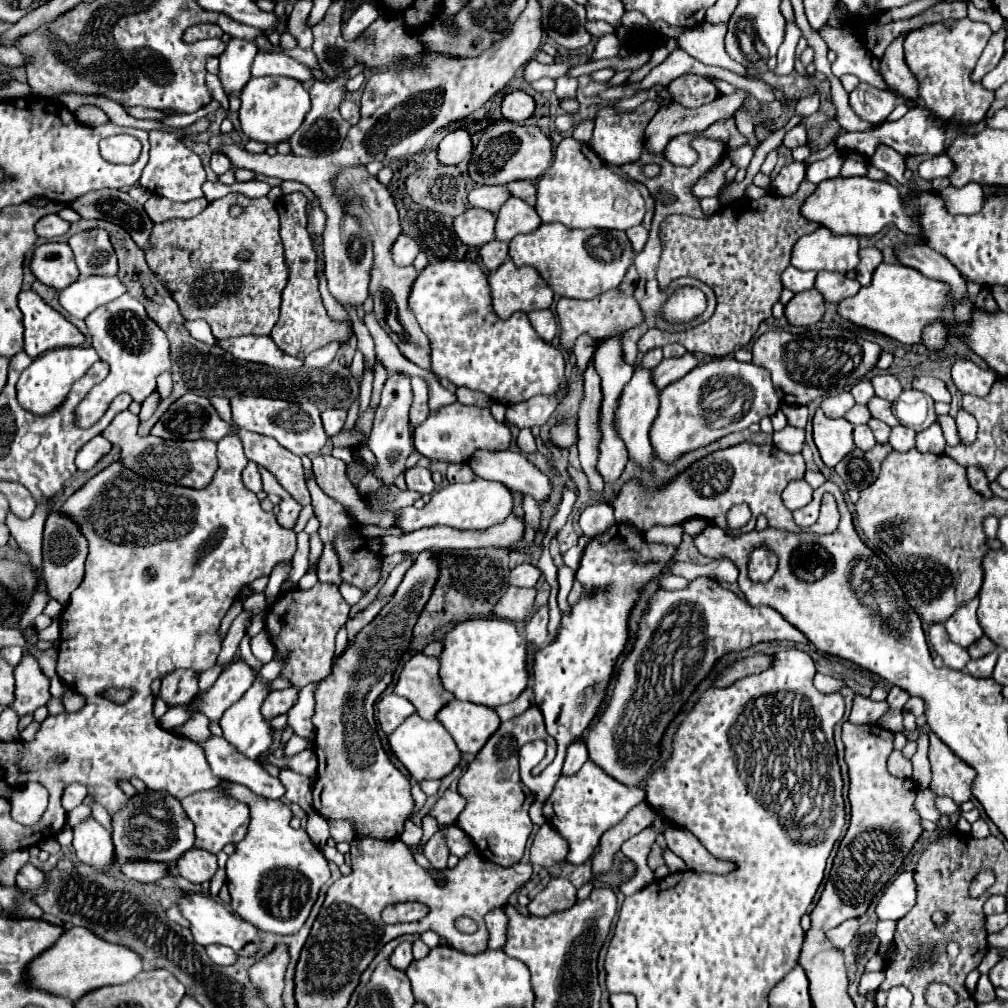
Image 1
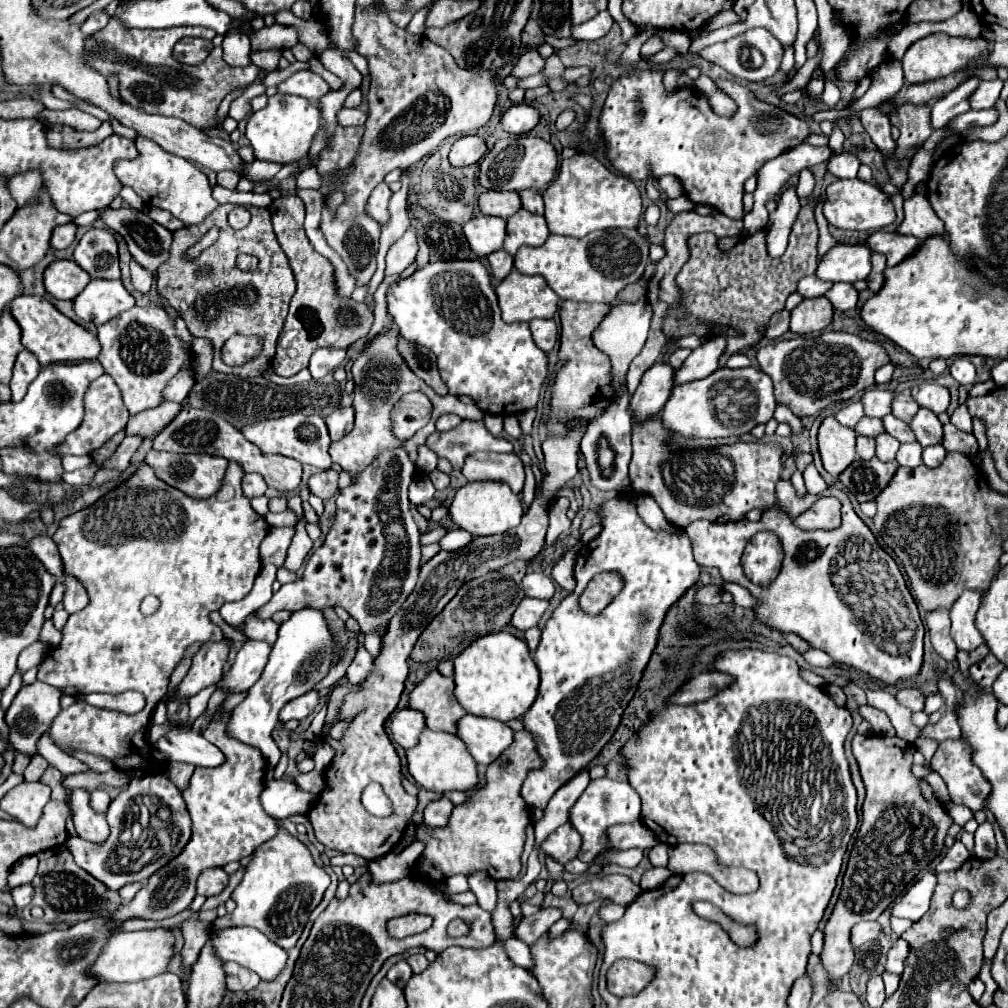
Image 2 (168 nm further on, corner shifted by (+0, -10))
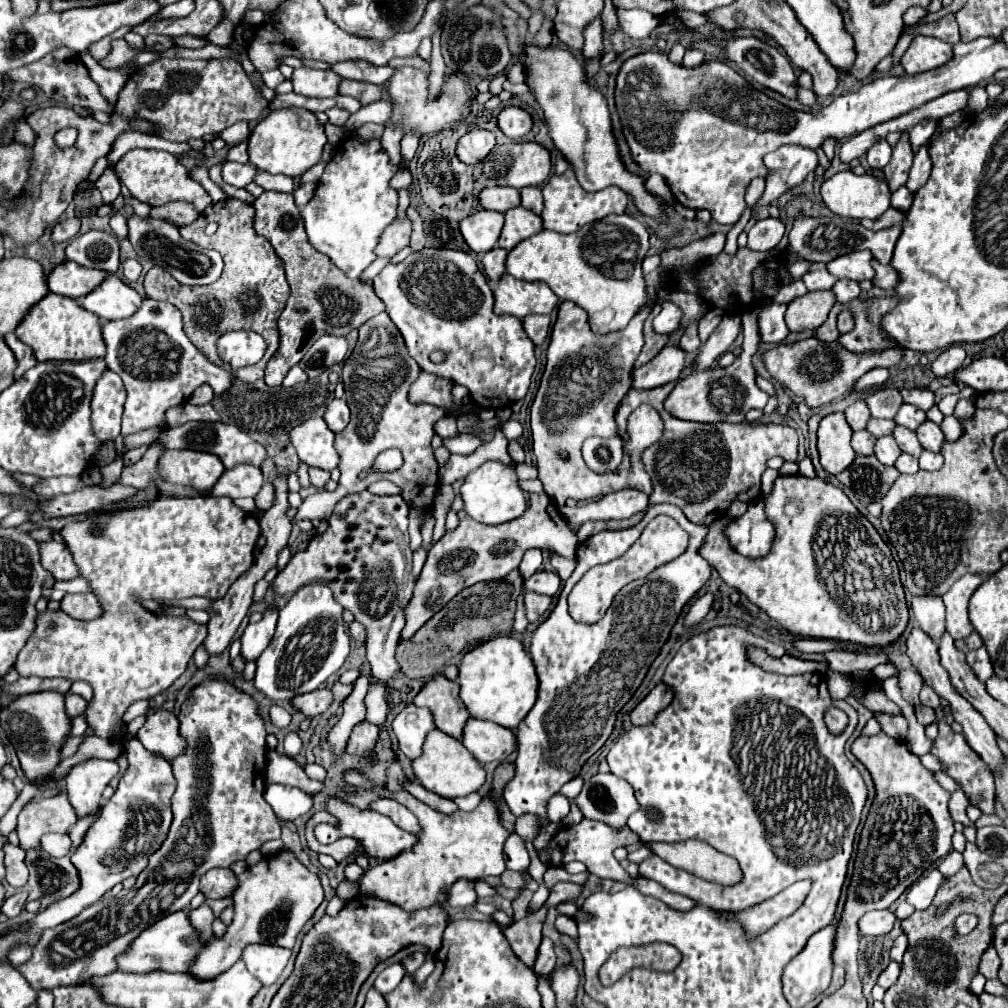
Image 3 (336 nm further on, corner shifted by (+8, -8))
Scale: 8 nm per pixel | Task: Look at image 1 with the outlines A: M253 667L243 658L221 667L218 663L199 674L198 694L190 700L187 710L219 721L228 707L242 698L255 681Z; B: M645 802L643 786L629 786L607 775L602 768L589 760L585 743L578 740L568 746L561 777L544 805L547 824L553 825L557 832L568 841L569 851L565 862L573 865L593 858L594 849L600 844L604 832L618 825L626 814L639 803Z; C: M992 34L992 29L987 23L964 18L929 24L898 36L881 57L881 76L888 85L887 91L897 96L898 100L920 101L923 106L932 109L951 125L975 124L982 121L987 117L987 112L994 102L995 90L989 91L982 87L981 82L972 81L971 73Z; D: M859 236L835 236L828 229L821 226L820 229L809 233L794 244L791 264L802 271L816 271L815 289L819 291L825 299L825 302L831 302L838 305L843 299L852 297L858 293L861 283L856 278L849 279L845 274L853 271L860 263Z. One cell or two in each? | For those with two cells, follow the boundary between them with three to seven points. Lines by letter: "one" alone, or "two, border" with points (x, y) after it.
A: two, border (223, 668), (215, 681), (208, 688), (197, 694)
B: two, border (589, 760), (575, 773), (561, 776)
C: two, border (904, 35), (902, 41), (903, 59), (916, 78), (920, 100)
D: two, border (817, 272), (819, 270), (831, 270), (844, 274)

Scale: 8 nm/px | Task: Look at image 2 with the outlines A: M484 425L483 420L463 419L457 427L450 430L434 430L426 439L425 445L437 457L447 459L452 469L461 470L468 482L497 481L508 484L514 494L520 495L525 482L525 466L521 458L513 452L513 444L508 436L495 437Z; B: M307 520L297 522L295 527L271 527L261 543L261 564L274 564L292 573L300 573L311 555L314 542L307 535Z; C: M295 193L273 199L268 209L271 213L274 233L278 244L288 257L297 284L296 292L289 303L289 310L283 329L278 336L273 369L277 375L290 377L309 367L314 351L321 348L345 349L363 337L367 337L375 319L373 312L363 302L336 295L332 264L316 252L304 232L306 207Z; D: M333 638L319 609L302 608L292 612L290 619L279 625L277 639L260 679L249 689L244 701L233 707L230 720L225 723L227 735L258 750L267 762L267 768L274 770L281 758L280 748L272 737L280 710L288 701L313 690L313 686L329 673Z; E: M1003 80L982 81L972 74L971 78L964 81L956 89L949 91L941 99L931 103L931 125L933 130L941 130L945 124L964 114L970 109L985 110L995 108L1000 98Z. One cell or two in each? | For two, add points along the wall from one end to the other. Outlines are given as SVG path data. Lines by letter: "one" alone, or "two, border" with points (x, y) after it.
A: two, border (512, 452), (473, 452), (464, 461), (461, 470)
B: two, border (295, 527), (286, 556), (281, 564), (282, 566)
C: one
D: one
E: two, border (981, 80), (969, 99), (969, 106), (971, 108)

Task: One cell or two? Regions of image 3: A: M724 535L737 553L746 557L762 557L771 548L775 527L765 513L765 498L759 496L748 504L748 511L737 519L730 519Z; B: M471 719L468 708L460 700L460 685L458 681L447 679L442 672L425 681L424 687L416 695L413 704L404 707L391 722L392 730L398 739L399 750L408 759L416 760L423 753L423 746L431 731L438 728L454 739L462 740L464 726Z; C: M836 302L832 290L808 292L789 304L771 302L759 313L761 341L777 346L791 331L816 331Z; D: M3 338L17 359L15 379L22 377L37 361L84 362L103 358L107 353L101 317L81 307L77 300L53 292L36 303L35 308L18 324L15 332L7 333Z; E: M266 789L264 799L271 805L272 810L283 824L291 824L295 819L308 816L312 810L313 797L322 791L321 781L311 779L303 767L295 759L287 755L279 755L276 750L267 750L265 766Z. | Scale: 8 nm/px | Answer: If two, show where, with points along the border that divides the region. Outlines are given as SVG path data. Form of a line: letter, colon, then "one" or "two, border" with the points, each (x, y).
A: one
B: two, border (413, 704), (426, 707), (434, 717), (437, 727)
C: two, border (787, 304), (784, 322), (790, 331)
D: two, border (15, 332), (15, 335), (31, 349), (37, 360)
E: two, border (266, 784), (279, 783), (299, 788), (311, 796)

